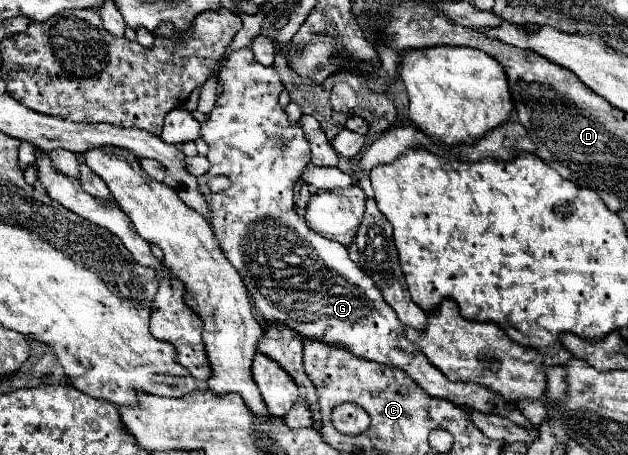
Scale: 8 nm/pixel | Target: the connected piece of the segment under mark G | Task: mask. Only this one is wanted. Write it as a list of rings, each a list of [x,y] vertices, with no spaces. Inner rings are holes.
[[[240,48],[232,52],[230,58],[226,60],[224,68],[218,74],[218,84],[222,86],[222,94],[218,96],[216,106],[210,112],[210,118],[202,122],[202,140],[210,148],[208,152],[210,170],[198,178],[198,190],[200,194],[206,196],[210,204],[212,230],[220,242],[224,256],[238,270],[250,292],[250,298],[256,308],[256,318],[268,324],[282,324],[298,332],[300,338],[324,340],[324,344],[346,348],[358,358],[400,368],[430,396],[452,400],[456,406],[476,408],[484,414],[496,412],[520,424],[522,428],[530,428],[526,416],[516,412],[516,408],[498,394],[492,394],[490,390],[478,384],[450,382],[438,368],[432,368],[432,364],[420,352],[420,348],[404,336],[404,328],[400,328],[402,324],[396,318],[396,312],[392,312],[392,308],[384,302],[372,278],[366,276],[366,272],[362,272],[360,266],[356,266],[350,260],[348,250],[340,242],[328,240],[312,232],[306,220],[296,214],[294,184],[300,180],[304,168],[310,164],[310,142],[302,126],[292,124],[284,108],[279,104],[282,78],[278,72],[274,72],[274,66],[268,68],[262,66],[254,58],[250,48]],[[212,176],[226,176],[230,180],[230,188],[220,194],[208,192],[206,182]]]

